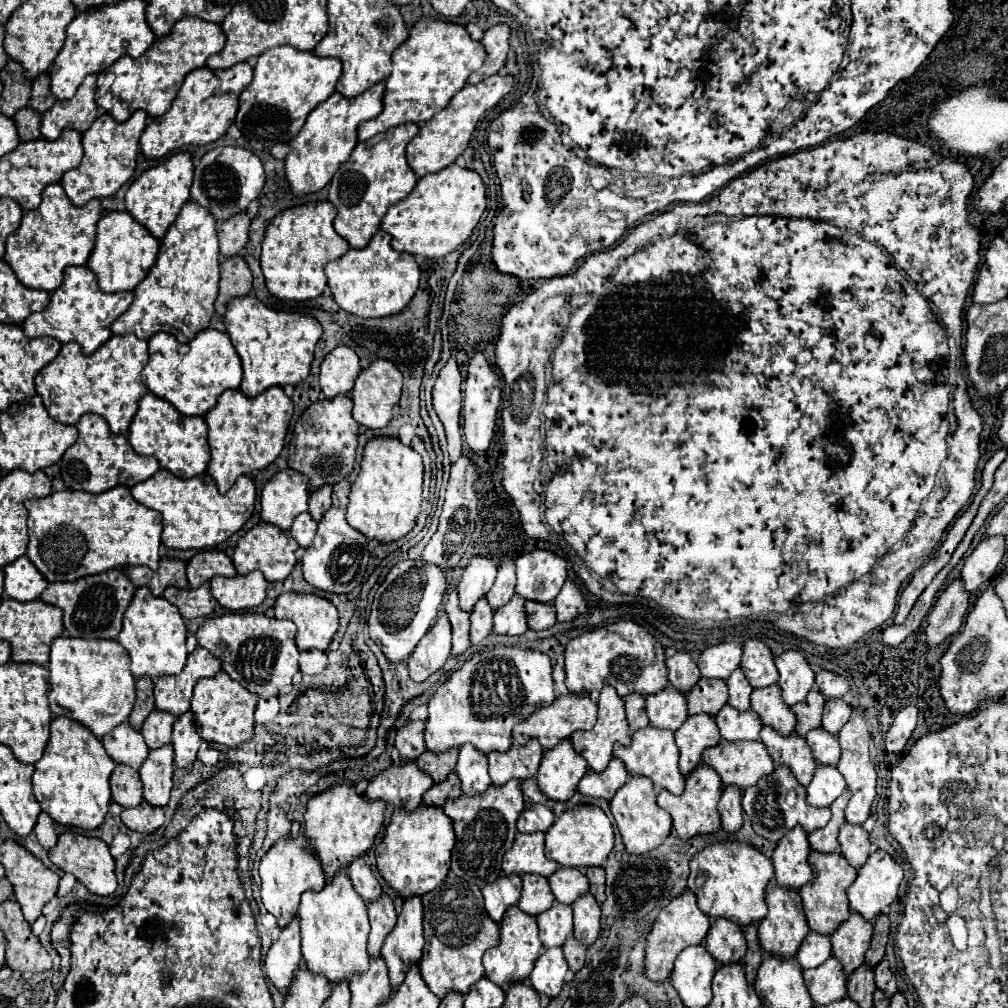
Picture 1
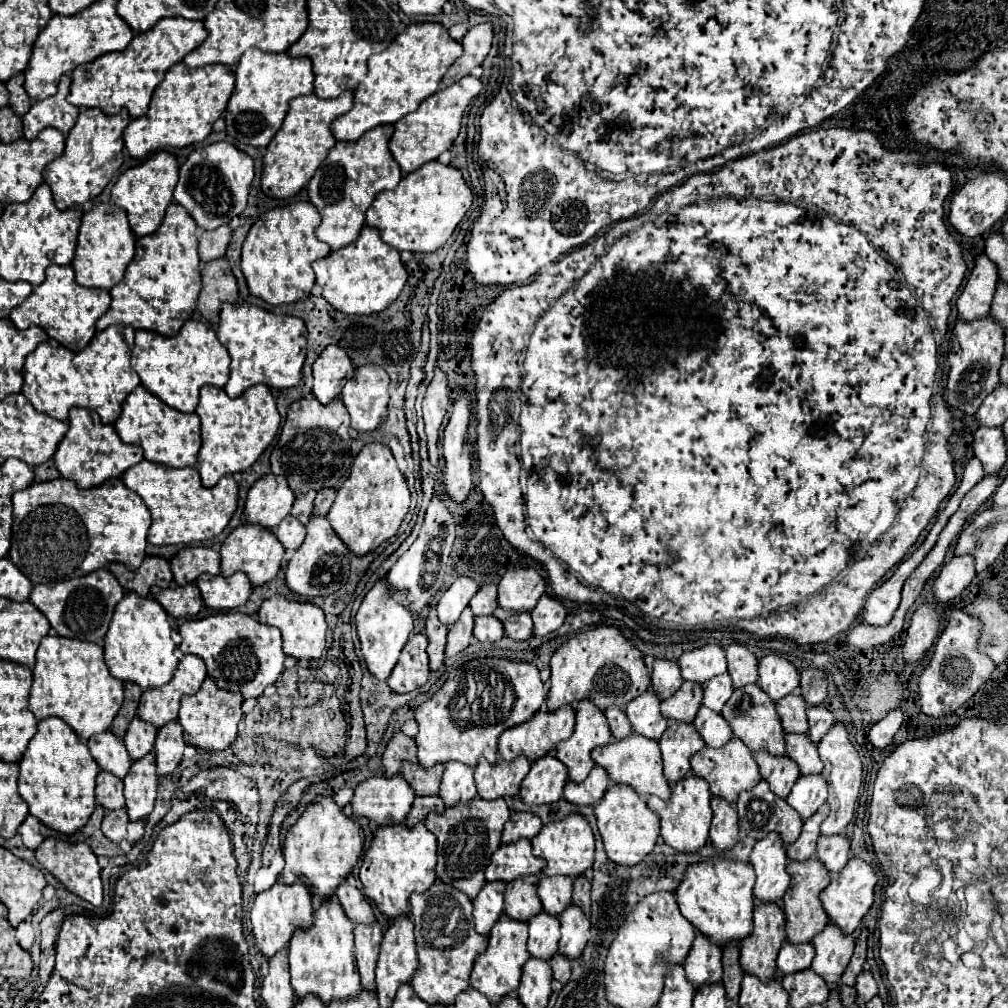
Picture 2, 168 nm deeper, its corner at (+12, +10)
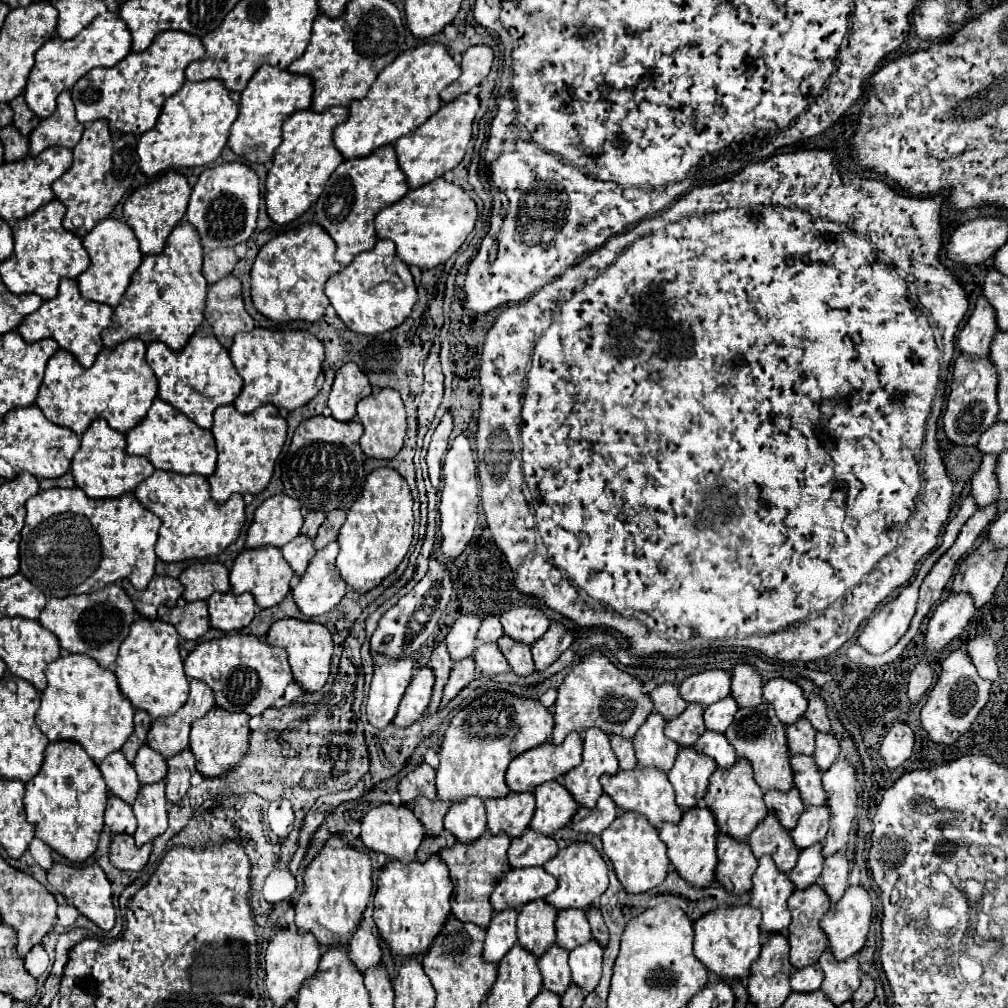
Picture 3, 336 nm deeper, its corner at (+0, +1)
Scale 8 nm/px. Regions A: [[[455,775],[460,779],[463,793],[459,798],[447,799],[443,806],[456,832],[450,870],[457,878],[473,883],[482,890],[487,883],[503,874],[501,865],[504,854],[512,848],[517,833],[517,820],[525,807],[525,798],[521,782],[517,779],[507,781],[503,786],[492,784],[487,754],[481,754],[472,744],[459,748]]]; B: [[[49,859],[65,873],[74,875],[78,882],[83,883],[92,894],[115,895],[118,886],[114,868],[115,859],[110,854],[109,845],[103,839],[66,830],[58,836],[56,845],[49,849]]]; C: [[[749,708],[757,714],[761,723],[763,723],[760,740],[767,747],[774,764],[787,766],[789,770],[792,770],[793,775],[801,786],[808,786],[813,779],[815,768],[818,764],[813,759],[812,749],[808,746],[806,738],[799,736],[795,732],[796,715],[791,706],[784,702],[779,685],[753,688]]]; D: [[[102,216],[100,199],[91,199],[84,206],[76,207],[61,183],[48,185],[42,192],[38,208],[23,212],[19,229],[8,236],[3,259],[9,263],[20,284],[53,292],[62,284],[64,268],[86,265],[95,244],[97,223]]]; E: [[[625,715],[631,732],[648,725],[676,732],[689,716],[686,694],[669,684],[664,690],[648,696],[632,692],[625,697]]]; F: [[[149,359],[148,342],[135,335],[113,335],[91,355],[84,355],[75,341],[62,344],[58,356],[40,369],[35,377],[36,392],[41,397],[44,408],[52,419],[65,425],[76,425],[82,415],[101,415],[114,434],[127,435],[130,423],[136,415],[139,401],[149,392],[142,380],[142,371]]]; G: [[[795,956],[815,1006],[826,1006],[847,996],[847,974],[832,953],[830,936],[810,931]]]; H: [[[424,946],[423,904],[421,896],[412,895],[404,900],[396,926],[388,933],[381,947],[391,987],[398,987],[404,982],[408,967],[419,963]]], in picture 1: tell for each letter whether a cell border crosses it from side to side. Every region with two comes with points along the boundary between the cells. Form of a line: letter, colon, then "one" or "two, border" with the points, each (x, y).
A: two, border (491, 784), (481, 793), (473, 795), (463, 793)
B: one
C: two, border (763, 726), (769, 725), (781, 734), (794, 732)
D: one
E: two, border (645, 696), (644, 709), (649, 724)
F: one
G: two, border (833, 954), (817, 966), (803, 970)
H: one

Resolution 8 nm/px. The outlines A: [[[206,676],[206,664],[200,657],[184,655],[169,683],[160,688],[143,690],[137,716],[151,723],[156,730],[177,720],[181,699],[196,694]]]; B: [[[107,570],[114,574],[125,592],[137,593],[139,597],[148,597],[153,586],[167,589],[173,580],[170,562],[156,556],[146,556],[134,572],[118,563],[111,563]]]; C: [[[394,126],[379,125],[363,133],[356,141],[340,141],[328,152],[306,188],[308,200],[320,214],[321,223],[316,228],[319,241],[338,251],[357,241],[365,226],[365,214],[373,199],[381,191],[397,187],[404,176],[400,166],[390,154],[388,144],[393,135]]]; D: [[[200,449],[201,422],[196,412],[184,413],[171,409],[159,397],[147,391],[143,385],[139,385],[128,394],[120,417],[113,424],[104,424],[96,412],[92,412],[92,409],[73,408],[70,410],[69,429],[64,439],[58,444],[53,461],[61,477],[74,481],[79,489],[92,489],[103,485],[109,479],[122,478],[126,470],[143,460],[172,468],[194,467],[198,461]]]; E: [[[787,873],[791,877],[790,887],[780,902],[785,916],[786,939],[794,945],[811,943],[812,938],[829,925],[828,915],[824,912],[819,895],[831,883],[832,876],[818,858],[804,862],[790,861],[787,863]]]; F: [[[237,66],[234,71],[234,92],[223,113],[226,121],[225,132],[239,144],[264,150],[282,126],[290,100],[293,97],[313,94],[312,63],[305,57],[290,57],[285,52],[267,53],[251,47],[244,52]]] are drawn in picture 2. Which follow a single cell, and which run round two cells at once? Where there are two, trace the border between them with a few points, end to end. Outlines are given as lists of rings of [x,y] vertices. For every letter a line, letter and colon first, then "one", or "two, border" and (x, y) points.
A: one
B: one
C: one
D: two, border (113, 424), (113, 429), (124, 442), (137, 444), (142, 449), (144, 459)
E: one
F: one

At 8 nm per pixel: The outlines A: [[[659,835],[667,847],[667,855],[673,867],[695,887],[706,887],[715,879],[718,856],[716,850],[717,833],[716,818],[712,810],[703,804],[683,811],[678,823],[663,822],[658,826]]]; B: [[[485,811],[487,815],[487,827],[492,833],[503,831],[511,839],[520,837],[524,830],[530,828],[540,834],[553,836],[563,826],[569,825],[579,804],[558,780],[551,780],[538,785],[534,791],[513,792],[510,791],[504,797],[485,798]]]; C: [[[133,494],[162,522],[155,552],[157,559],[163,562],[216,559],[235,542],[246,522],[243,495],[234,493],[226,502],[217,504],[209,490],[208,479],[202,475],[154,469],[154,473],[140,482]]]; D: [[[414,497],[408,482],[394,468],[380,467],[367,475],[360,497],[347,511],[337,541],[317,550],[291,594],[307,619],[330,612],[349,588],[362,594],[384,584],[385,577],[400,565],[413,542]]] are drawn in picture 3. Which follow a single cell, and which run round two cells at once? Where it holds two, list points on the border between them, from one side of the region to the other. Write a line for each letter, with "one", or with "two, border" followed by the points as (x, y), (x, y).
A: one
B: two, border (533, 791), (535, 808), (528, 823), (529, 827)
C: one
D: two, border (337, 541), (339, 547), (335, 557), (335, 565), (341, 577), (350, 587)

